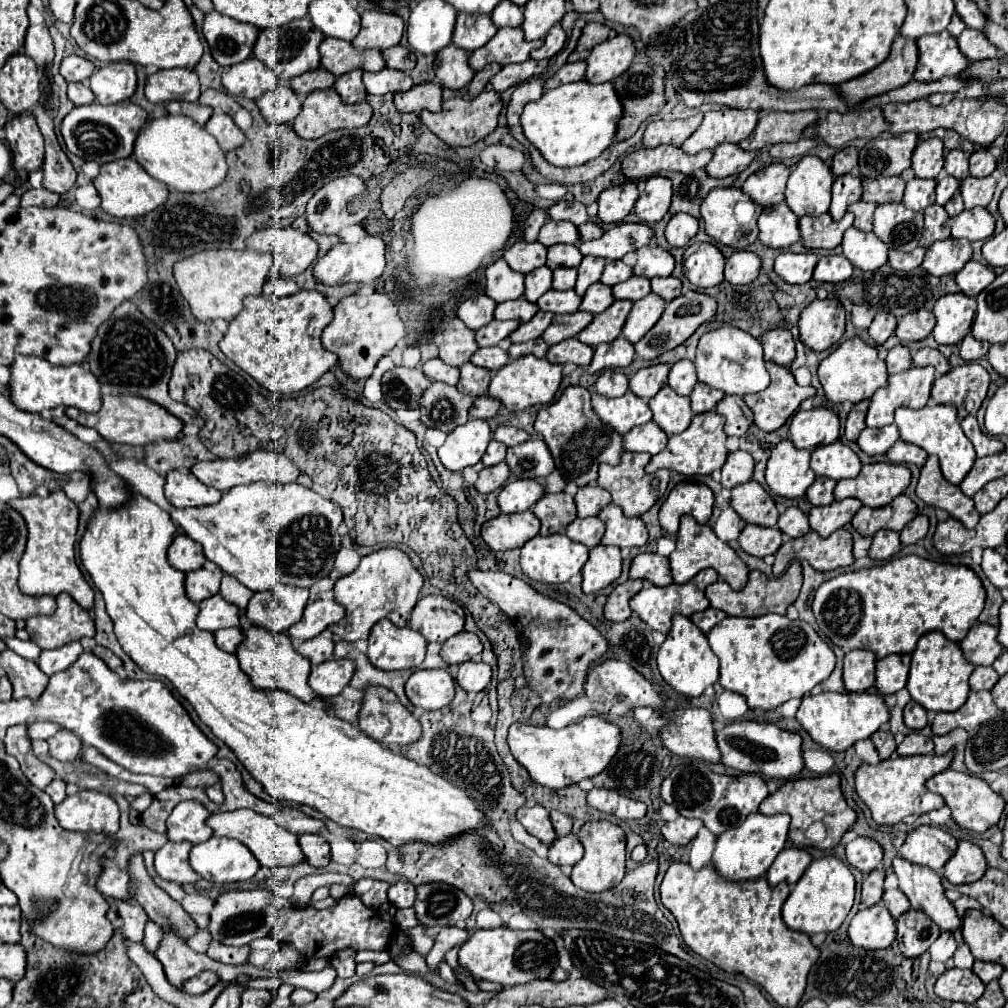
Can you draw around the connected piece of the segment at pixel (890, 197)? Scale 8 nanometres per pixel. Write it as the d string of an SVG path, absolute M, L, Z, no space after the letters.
M881 177L881 179L863 179L863 197L861 201L871 203L889 203L901 201L905 191L905 181L901 177Z

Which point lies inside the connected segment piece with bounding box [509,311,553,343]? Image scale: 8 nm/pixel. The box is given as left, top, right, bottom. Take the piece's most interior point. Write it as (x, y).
(532, 329)

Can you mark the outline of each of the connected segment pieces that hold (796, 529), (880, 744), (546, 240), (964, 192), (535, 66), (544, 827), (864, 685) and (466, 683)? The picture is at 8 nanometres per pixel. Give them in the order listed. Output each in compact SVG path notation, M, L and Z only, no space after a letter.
M789 507L785 513L781 513L779 521L777 521L777 527L781 529L781 533L785 533L791 539L809 533L807 515L799 507Z
M877 731L871 735L871 741L879 753L881 759L889 759L893 753L895 753L895 739L893 739L893 733L885 733L885 731Z
M549 219L541 227L537 241L543 243L545 247L551 247L555 243L573 243L573 245L577 245L579 243L579 233L577 233L577 227L569 221L551 221Z
M991 175L983 177L983 179L965 177L961 181L961 197L963 197L965 209L987 207L991 203L991 199L993 199L995 185L997 185L997 181Z
M527 59L525 63L517 63L517 65L505 65L493 79L491 79L491 85L497 93L513 87L513 85L519 85L535 75L541 75L547 67L547 61L533 61L533 59Z
M541 805L521 807L517 811L517 819L531 835L535 835L539 841L543 841L547 845L557 837L555 829L553 829L553 825L549 821L549 811L545 807L541 807Z
M855 649L845 655L843 681L849 693L861 693L875 685L875 655L867 649Z
M467 661L459 665L459 675L457 683L467 691L467 693L479 693L485 691L491 683L491 667L483 661Z

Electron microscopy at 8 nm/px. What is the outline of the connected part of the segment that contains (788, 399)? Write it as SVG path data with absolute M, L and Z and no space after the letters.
M767 361L765 367L771 375L771 385L761 393L745 395L743 401L753 411L759 429L777 431L805 399L815 397L815 389L797 385L791 371L773 361Z

